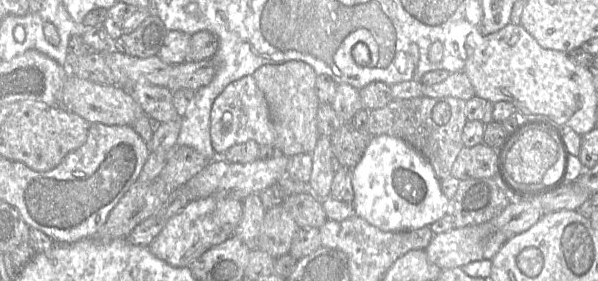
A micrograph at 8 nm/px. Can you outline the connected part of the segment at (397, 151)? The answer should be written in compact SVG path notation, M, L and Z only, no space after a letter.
M389 135L371 138L362 159L353 168L352 187L355 215L382 231L416 230L431 226L435 221L450 213L451 200L443 194L441 180L437 178L430 162L407 142Z

